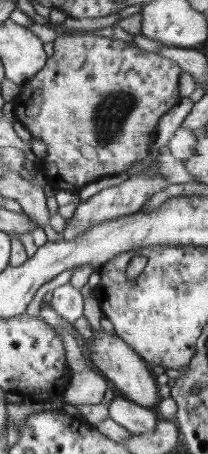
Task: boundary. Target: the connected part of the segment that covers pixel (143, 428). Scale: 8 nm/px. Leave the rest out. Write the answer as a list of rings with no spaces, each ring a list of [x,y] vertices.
[[[117,397],[112,400],[108,410],[108,417],[126,427],[134,435],[152,432],[163,419],[154,409],[127,398]]]

